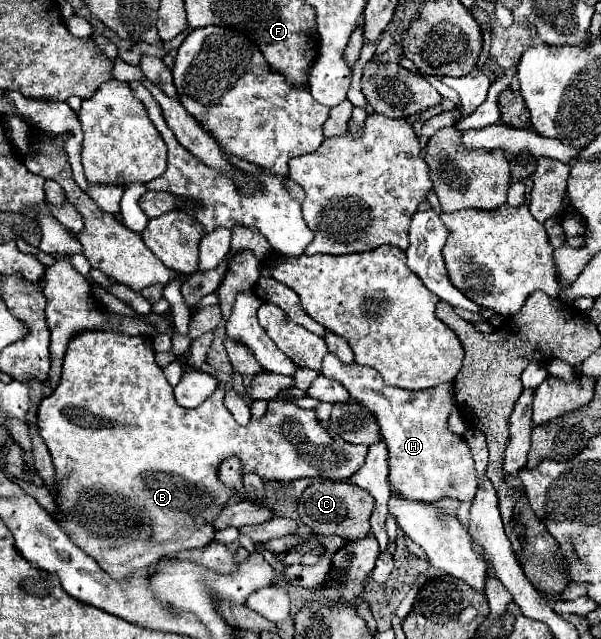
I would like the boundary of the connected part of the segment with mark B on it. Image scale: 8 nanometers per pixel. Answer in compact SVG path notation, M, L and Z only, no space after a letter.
M84 331L78 337L74 337L74 341L70 341L70 347L64 357L62 381L56 387L56 391L52 395L48 395L38 407L38 427L40 427L42 439L46 441L48 451L52 455L52 463L54 463L56 495L60 499L60 501L54 501L56 503L56 523L82 551L86 551L90 557L94 557L98 561L98 565L104 571L108 571L114 579L124 579L128 573L138 571L148 565L154 565L162 557L176 555L178 551L206 547L214 539L216 529L214 529L214 525L210 525L210 521L214 521L214 517L218 517L218 513L222 513L222 505L226 505L226 501L230 501L230 497L236 495L234 489L226 489L218 477L218 465L222 465L222 461L226 461L226 457L238 457L242 461L242 471L244 473L252 471L252 473L260 475L260 479L264 483L266 481L296 481L296 479L304 479L304 477L322 477L322 479L330 479L330 481L344 481L344 479L352 477L364 465L364 459L368 453L366 445L352 445L352 443L342 441L340 437L332 439L330 433L318 421L316 409L300 409L290 401L268 403L268 411L260 419L252 417L248 425L238 425L234 421L234 417L230 415L230 411L224 407L222 397L216 397L216 393L210 399L206 399L200 407L184 409L176 403L176 399L172 395L172 385L166 381L162 369L154 361L152 339L142 337L142 335L136 335L136 337L122 335L116 331Z

